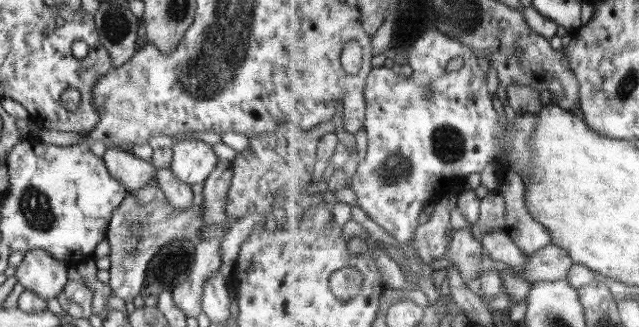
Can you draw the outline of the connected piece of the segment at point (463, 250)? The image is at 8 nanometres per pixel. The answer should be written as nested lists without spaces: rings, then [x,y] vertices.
[[[463,226],[457,230],[449,252],[450,260],[460,264],[460,270],[468,282],[484,274],[484,252],[488,251],[483,241],[480,242],[472,228]]]

